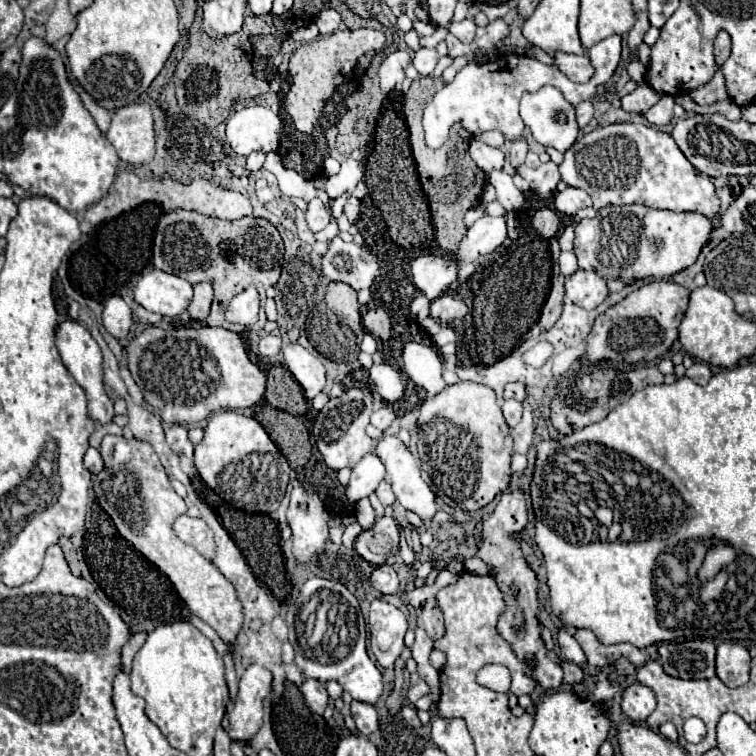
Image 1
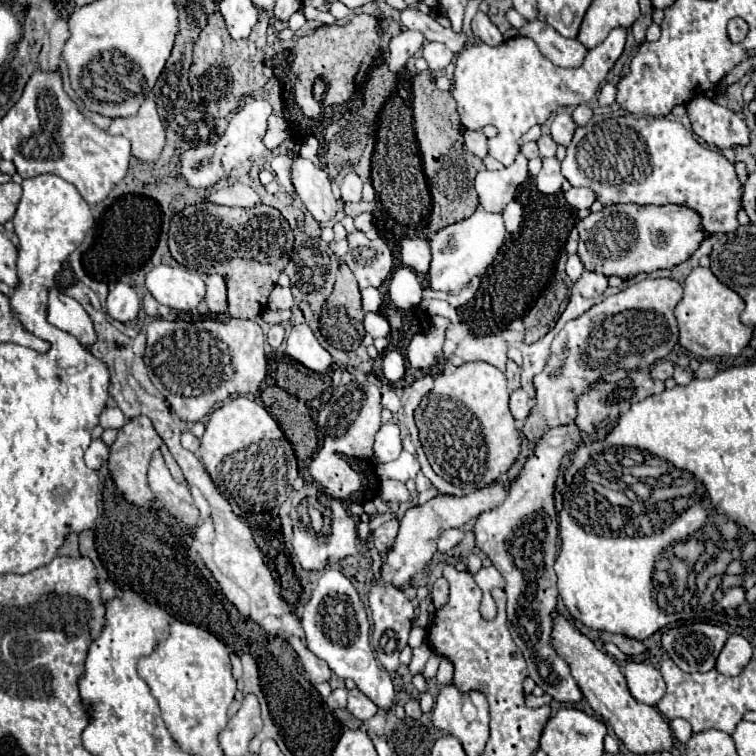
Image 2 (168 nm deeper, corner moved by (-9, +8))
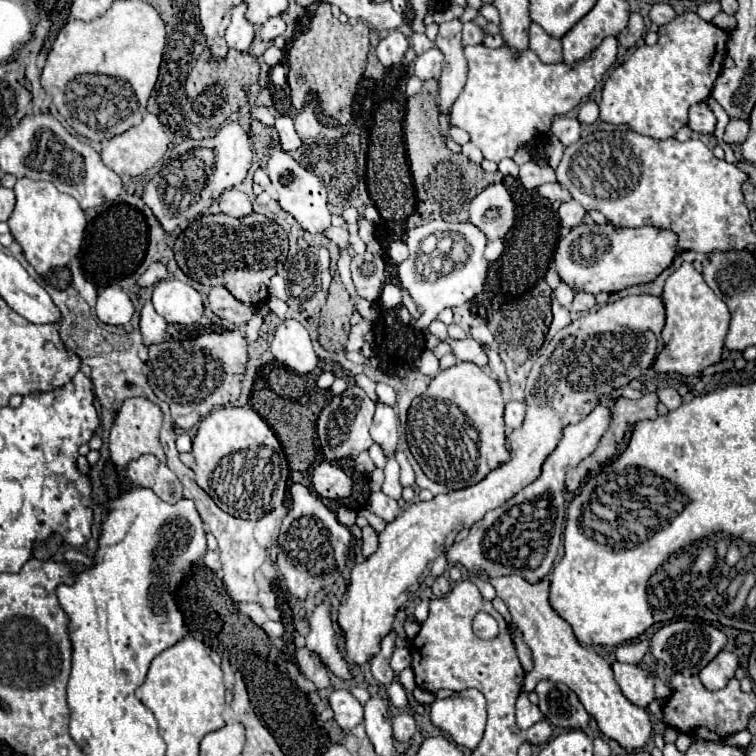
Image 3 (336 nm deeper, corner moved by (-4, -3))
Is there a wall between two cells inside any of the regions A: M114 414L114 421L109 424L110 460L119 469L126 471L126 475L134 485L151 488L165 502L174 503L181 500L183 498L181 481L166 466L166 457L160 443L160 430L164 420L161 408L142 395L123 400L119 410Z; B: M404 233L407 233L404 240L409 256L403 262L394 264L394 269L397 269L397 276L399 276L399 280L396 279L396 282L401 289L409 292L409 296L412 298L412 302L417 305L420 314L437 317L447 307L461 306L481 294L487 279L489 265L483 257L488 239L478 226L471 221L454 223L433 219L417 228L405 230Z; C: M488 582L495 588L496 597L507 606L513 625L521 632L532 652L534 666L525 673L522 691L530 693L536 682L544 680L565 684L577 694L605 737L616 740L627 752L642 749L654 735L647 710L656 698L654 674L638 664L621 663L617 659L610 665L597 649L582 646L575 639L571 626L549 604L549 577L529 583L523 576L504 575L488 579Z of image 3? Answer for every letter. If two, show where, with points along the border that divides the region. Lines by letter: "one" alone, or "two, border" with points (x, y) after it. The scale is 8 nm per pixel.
A: two, border (165, 463), (153, 453), (145, 453), (133, 459), (125, 469)
B: one
C: two, border (611, 665), (610, 668), (614, 680), (620, 691), (631, 701), (646, 709)

